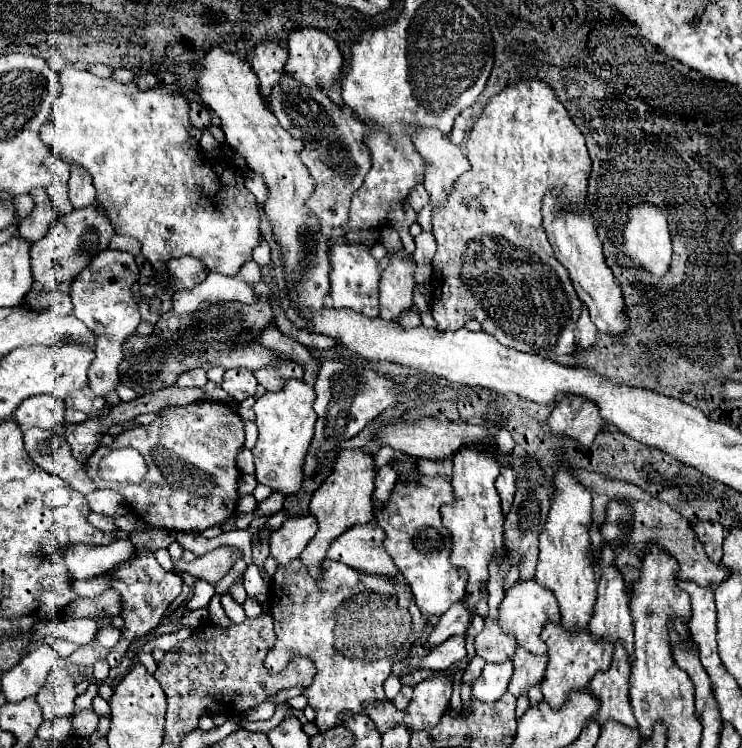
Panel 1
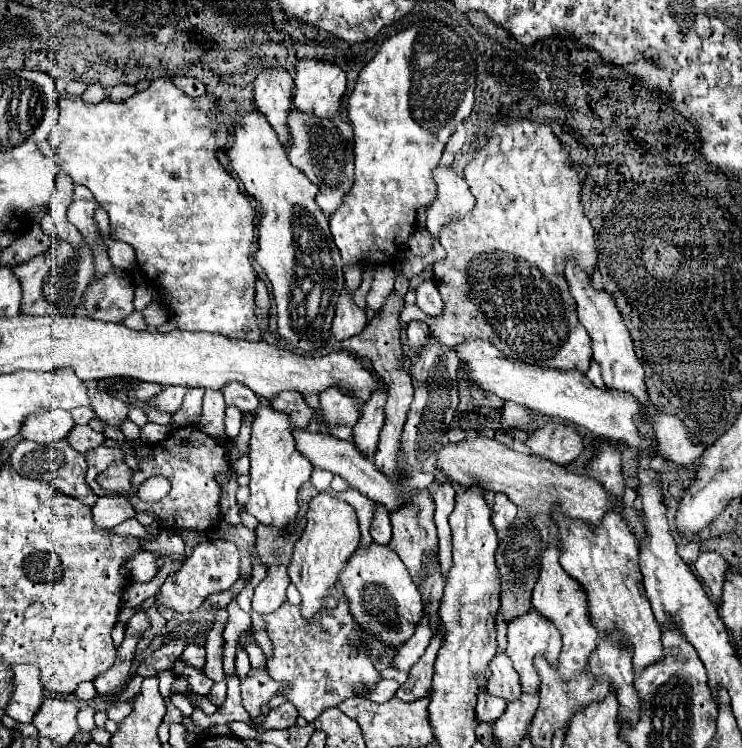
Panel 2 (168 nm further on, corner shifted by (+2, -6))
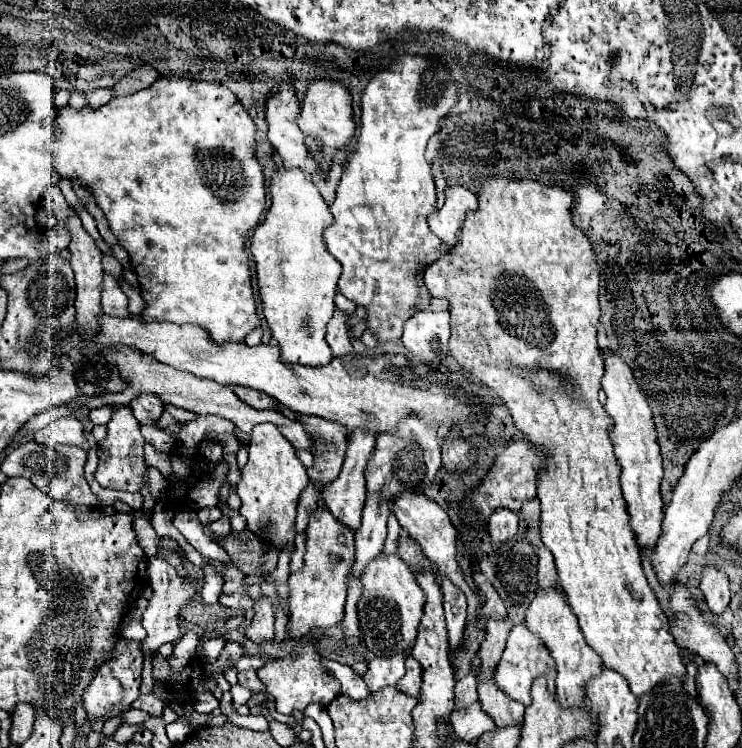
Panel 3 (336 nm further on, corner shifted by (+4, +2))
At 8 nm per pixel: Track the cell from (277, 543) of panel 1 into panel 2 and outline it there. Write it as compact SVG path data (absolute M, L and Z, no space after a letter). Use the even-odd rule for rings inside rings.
M279 564L279 568L267 568L267 578L255 588L253 610L257 614L275 612L287 598L285 590L289 584L291 578L287 576L287 564Z

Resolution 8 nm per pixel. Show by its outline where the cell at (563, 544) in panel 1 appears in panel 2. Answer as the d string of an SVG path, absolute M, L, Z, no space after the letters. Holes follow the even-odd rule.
M547 546L547 550L541 556L541 572L537 578L537 584L533 588L533 608L543 614L545 618L549 618L557 630L561 632L563 638L563 648L561 648L561 656L559 656L559 674L563 680L571 680L575 674L587 670L587 660L589 654L595 650L597 640L599 640L599 632L597 628L591 624L589 618L589 610L587 610L587 594L583 590L581 584L577 584L577 580L573 580L559 564L559 556L561 556L563 548L557 546Z

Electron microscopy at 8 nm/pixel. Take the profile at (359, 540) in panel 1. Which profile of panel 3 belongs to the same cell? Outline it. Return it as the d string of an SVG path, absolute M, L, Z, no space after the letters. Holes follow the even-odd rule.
M379 554L371 564L367 564L361 582L363 596L357 608L367 650L373 656L393 656L397 652L409 650L413 646L413 640L417 638L417 628L425 606L425 592L417 584L411 568L399 556L387 558Z

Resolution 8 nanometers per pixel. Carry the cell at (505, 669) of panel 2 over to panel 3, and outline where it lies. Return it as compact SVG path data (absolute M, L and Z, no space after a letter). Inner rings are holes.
M493 678L485 680L485 684L479 684L479 702L485 708L485 712L489 712L497 728L519 726L523 720L525 706L511 700L507 694L503 694L495 686Z

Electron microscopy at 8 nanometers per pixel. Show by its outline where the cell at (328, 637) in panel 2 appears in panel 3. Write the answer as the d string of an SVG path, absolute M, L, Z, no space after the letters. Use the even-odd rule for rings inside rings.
M313 646L303 648L297 654L289 654L285 658L279 658L275 664L265 664L257 670L259 680L267 686L267 690L273 694L277 702L277 710L281 714L291 714L293 710L303 712L311 702L329 704L333 698L339 696L339 682L335 676L327 676L325 668L321 664L321 656Z

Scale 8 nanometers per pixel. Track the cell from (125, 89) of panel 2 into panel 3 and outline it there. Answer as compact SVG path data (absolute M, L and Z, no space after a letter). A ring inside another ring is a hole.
M99 88L99 90L93 90L91 94L87 94L87 108L93 108L93 110L97 110L99 106L103 106L103 104L107 104L109 100L113 98L113 90L111 88Z

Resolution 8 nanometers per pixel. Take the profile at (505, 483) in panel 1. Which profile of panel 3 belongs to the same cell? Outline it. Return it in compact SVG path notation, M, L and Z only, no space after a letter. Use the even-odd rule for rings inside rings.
M499 508L493 512L493 516L489 518L487 524L487 532L493 544L493 552L497 552L501 548L501 544L505 544L507 540L513 540L517 536L517 514L505 508Z

